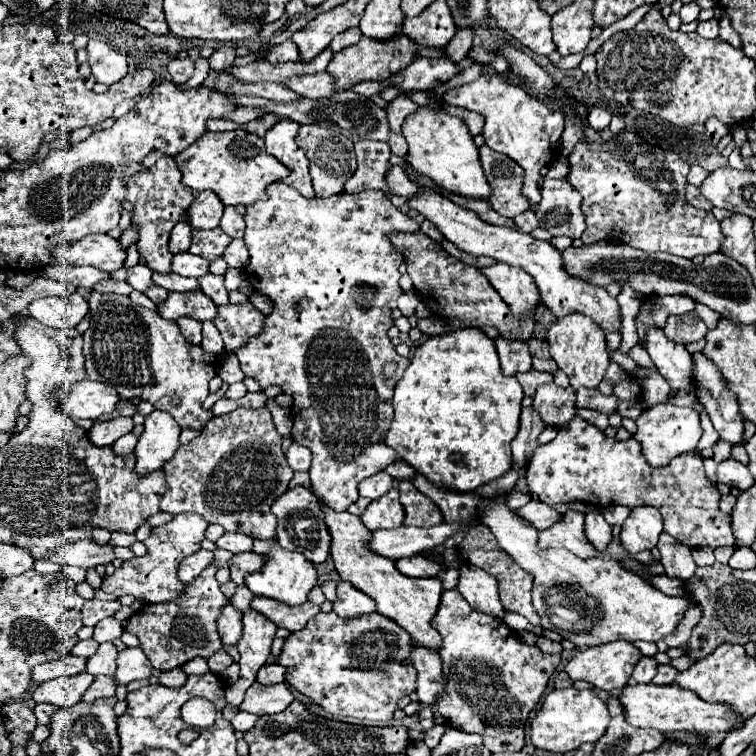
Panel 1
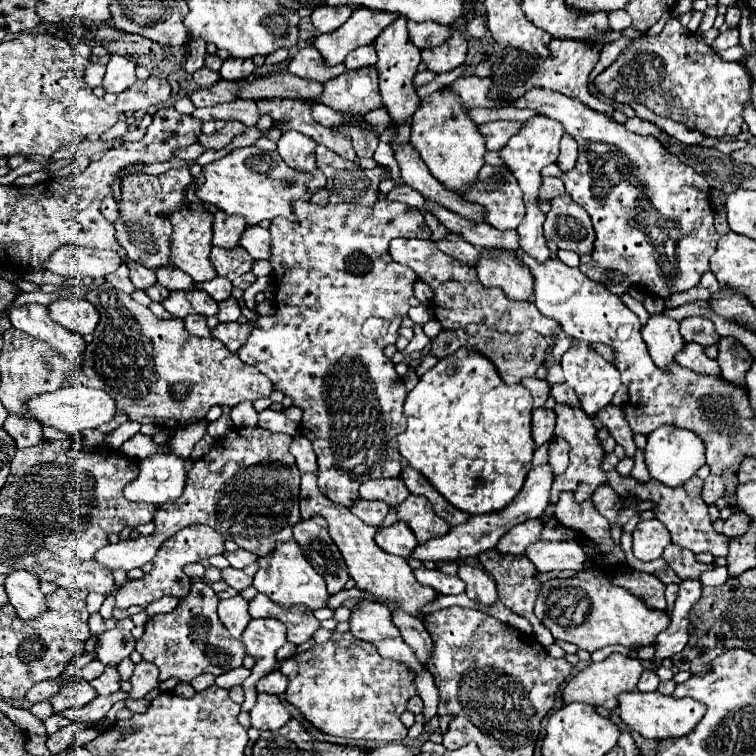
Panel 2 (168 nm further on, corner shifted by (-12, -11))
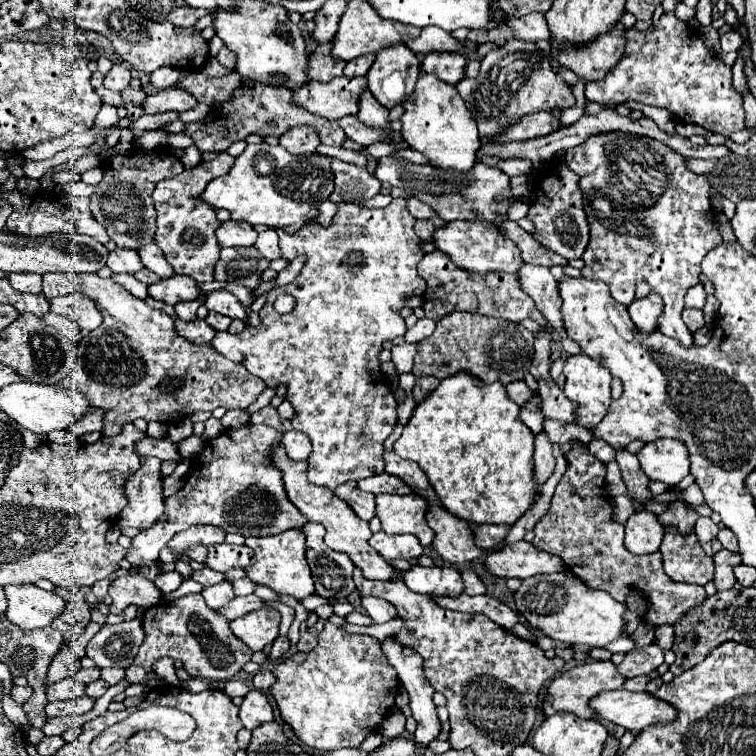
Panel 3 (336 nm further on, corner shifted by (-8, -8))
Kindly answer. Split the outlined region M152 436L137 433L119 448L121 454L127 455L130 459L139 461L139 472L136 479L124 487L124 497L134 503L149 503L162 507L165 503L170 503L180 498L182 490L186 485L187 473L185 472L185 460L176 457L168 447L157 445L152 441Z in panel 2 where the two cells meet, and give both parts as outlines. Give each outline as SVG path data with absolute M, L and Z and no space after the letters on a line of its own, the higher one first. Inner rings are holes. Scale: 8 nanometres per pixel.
M140 432L123 443L119 451L130 459L135 459L135 461L139 462L151 455L168 453L168 447L157 445L152 440L152 436L149 437Z
M173 452L155 454L140 460L136 479L124 487L124 497L134 503L162 507L180 498L186 485L185 460Z

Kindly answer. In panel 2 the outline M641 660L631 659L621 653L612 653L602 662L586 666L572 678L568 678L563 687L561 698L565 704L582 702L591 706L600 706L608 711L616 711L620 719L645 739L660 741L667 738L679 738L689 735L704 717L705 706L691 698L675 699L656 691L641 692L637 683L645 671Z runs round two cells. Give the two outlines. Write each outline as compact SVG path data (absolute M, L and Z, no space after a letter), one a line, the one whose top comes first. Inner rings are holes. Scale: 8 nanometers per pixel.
M612 653L607 659L602 662L594 663L586 666L579 673L572 678L568 678L565 686L563 687L561 698L565 704L573 702L582 702L591 706L600 706L608 711L616 711L618 708L618 695L624 692L637 691L637 683L645 671L645 668L640 663L641 660L631 659L621 653Z
M630 691L618 695L616 710L620 719L630 727L631 731L639 733L645 739L660 741L667 738L679 738L689 735L704 717L705 706L691 698L675 699L656 691Z

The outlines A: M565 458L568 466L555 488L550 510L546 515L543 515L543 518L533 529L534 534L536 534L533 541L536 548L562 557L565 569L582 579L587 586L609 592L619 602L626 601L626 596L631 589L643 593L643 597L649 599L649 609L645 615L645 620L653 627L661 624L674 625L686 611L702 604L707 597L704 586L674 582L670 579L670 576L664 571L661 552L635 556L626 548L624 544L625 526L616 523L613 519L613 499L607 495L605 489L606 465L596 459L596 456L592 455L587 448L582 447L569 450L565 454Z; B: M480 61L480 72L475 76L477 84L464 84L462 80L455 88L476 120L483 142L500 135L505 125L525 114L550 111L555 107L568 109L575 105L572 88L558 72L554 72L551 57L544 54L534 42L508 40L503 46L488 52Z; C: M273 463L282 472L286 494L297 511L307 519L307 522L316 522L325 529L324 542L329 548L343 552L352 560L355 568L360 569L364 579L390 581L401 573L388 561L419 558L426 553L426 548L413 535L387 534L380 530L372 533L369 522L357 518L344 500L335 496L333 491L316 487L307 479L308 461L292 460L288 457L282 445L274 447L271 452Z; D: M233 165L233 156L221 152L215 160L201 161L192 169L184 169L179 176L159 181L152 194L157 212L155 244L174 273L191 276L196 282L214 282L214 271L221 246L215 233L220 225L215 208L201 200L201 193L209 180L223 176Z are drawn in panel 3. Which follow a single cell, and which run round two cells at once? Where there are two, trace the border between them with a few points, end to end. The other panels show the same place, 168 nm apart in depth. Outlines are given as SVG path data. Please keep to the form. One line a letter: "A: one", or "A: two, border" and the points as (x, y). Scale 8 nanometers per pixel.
A: one
B: one
C: two, border (372, 533), (368, 540), (369, 544), (388, 560)
D: one

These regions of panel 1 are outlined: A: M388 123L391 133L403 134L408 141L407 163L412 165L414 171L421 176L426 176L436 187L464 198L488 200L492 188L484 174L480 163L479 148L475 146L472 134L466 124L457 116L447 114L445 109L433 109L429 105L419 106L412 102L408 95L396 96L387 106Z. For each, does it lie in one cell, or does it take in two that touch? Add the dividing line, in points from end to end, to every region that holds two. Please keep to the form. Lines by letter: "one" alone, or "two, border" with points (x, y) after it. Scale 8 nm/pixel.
A: two, border (419, 107), (403, 122), (403, 133)

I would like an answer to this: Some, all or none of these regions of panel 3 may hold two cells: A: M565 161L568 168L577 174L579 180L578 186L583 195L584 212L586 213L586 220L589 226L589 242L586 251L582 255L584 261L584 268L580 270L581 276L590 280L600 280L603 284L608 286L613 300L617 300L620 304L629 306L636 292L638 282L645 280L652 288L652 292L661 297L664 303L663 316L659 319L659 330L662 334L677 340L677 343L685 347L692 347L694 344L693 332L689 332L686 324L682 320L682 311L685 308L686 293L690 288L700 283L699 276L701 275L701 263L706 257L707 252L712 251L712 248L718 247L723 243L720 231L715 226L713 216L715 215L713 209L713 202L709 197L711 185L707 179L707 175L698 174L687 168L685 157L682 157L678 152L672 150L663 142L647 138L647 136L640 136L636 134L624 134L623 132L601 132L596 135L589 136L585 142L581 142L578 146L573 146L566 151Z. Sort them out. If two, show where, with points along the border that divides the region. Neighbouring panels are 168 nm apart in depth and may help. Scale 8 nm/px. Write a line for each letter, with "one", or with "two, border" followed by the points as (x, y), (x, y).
A: one

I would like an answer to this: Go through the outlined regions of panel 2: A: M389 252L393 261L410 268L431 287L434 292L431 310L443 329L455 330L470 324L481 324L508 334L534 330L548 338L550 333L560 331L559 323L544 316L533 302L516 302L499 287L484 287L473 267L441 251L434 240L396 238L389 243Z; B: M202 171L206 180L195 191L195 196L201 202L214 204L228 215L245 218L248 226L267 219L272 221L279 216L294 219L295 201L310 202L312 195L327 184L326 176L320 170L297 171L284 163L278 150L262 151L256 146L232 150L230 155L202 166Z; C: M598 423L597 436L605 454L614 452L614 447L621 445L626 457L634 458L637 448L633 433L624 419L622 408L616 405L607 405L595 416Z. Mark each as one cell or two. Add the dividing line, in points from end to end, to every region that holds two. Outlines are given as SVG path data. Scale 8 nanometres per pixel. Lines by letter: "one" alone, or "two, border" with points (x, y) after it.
A: one
B: one
C: two, border (598, 425), (600, 424), (617, 444)

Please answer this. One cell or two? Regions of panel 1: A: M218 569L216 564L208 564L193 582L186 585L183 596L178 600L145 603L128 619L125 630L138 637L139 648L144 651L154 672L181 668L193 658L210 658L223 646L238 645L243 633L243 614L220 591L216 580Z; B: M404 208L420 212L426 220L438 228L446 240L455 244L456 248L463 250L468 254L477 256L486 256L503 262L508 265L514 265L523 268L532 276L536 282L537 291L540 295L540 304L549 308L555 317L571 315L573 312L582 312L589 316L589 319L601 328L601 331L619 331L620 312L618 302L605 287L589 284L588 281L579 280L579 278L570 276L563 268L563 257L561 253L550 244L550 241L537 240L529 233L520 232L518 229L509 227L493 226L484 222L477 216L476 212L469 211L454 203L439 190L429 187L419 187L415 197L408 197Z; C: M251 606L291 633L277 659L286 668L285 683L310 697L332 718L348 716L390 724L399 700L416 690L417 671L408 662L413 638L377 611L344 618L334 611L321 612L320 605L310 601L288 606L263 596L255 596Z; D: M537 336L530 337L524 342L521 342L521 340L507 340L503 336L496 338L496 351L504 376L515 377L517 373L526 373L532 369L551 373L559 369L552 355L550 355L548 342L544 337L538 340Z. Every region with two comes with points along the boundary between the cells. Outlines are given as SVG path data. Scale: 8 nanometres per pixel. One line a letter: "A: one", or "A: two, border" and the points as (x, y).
A: two, border (229, 600), (220, 609), (220, 615), (216, 620), (216, 628), (223, 645)
B: one
C: two, border (320, 611), (303, 627), (291, 633)
D: two, border (526, 341), (526, 348), (529, 351), (533, 368)

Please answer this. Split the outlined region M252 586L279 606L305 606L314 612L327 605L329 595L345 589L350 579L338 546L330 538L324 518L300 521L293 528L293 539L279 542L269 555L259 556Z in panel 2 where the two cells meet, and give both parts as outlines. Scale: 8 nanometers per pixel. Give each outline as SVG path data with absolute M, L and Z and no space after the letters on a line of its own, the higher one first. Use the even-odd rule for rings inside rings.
M317 516L300 521L293 528L293 539L299 543L314 571L325 579L330 596L345 589L350 579L348 568L338 546L330 538L324 518Z
M295 539L279 542L269 555L259 556L257 561L260 566L253 577L252 586L257 592L268 595L273 603L278 603L279 606L301 605L309 607L312 612L327 605L329 594L325 579L314 571Z

